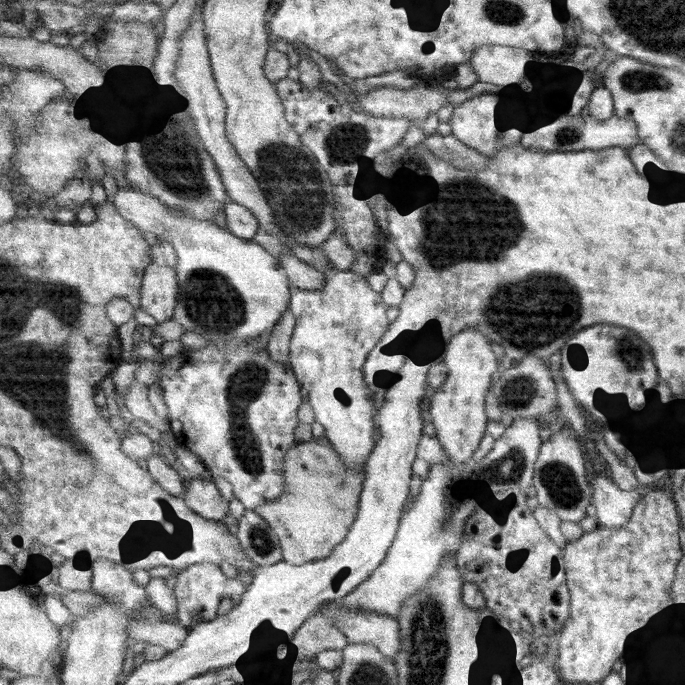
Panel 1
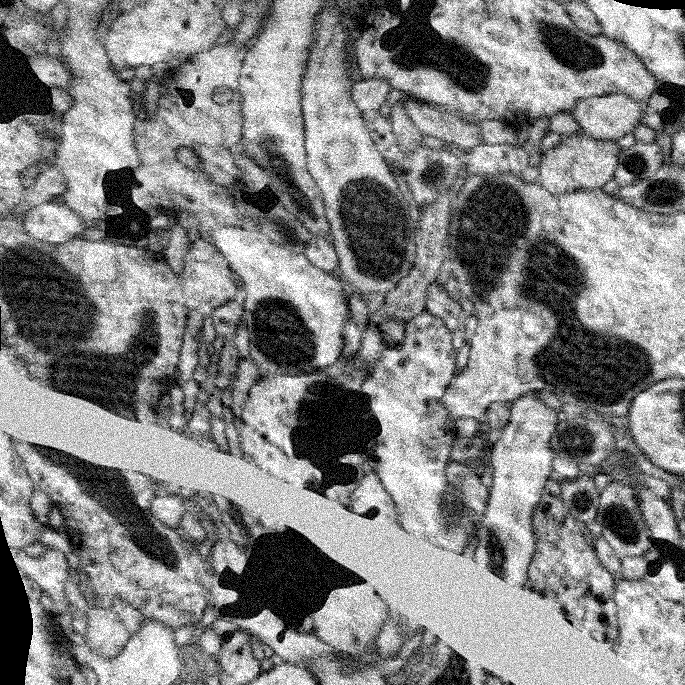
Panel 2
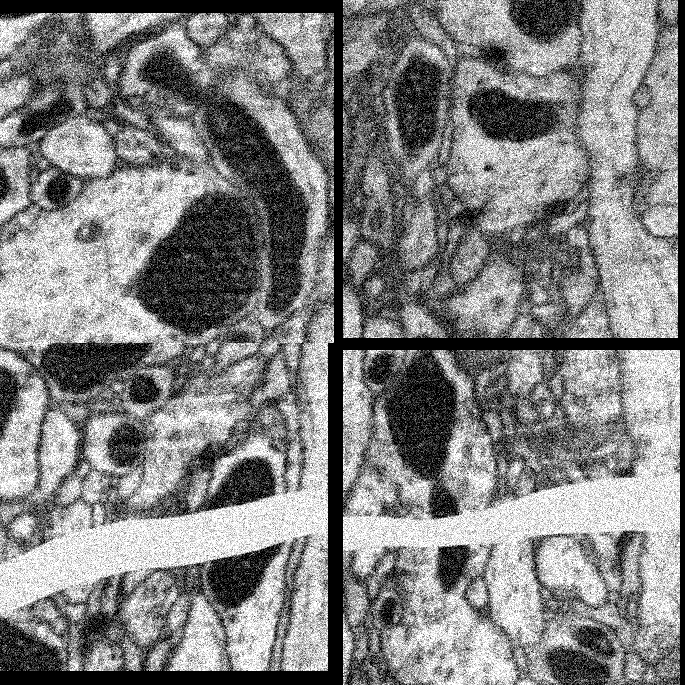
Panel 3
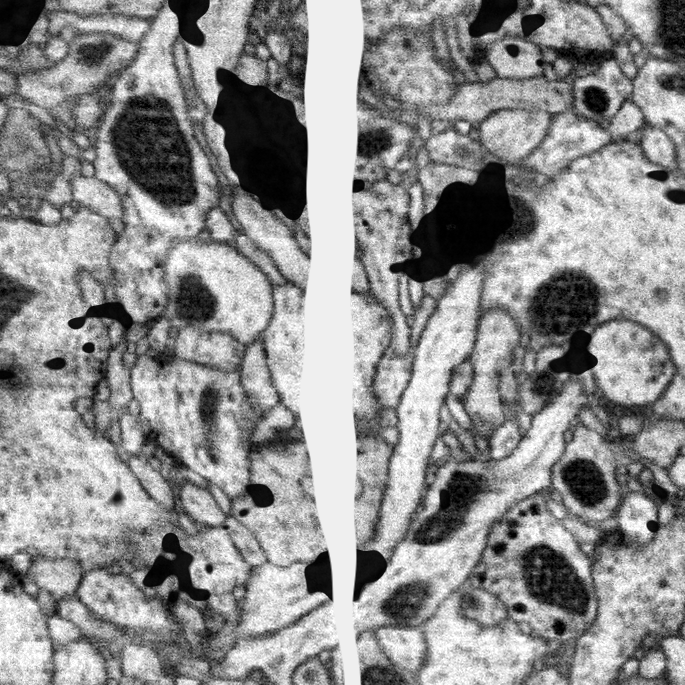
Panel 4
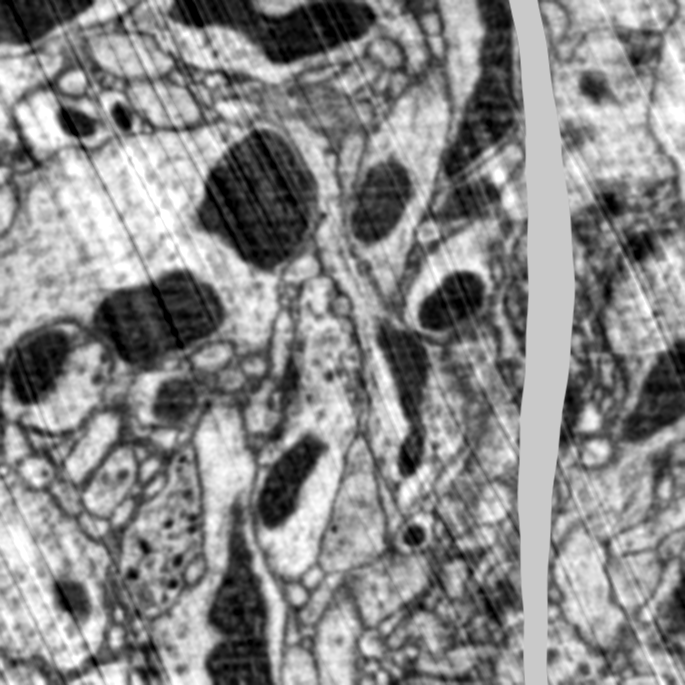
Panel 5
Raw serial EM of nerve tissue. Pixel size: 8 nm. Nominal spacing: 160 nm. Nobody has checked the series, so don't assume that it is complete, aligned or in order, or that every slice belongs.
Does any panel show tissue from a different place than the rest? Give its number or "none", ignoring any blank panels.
none

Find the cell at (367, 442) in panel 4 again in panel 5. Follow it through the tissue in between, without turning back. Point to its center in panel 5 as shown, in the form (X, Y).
(354, 534)

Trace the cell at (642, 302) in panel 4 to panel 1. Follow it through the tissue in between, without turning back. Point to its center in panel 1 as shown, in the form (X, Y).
(538, 245)

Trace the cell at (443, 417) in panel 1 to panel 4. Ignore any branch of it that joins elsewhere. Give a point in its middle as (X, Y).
(499, 338)

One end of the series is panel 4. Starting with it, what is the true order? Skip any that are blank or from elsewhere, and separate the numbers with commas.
4, 1, 2, 5, 3

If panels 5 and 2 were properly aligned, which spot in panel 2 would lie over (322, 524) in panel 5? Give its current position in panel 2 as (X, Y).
(377, 612)

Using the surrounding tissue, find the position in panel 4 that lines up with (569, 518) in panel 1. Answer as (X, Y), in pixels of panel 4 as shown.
(588, 517)

